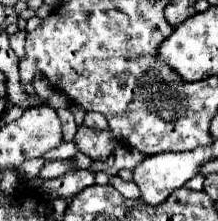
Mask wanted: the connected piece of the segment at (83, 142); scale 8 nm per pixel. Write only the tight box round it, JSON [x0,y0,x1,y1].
[74,125,118,161]

